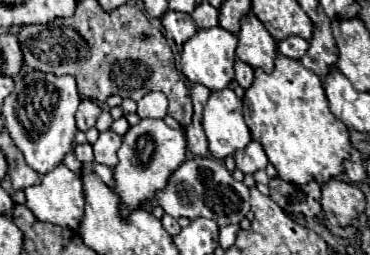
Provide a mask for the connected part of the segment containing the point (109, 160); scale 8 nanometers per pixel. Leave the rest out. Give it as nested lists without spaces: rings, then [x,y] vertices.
[[[112,129],[100,133],[98,141],[94,143],[94,157],[98,163],[102,165],[108,165],[108,167],[114,167],[118,163],[118,157],[116,157],[116,151],[122,143],[122,137],[118,133],[114,133]]]

